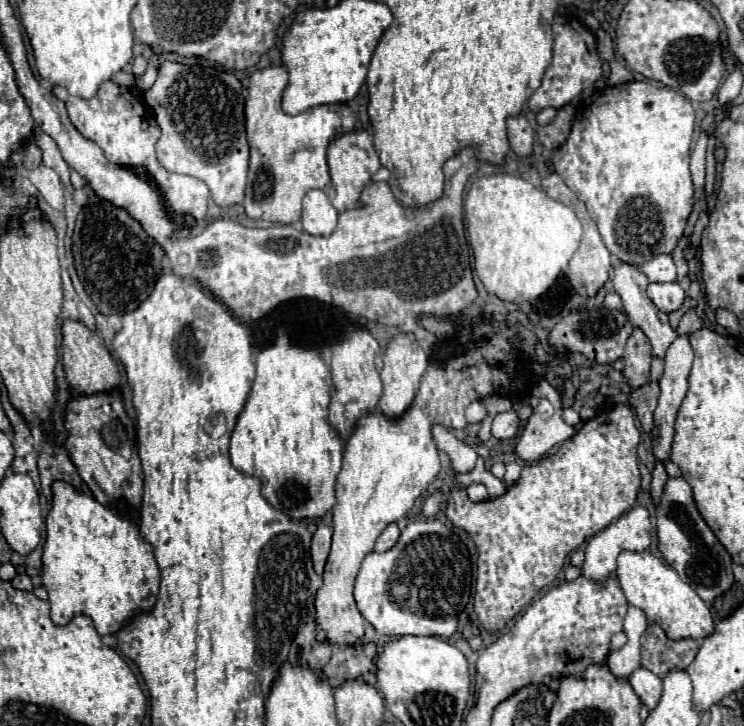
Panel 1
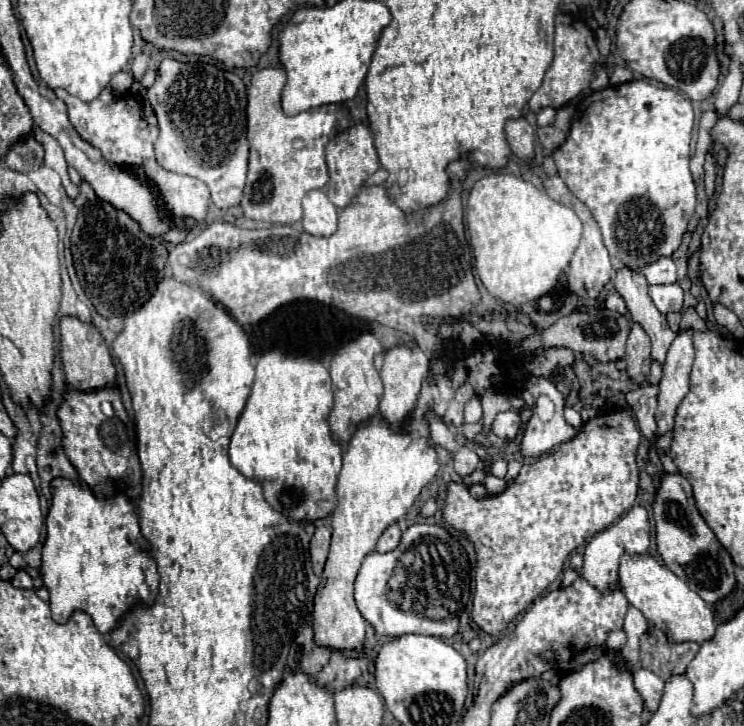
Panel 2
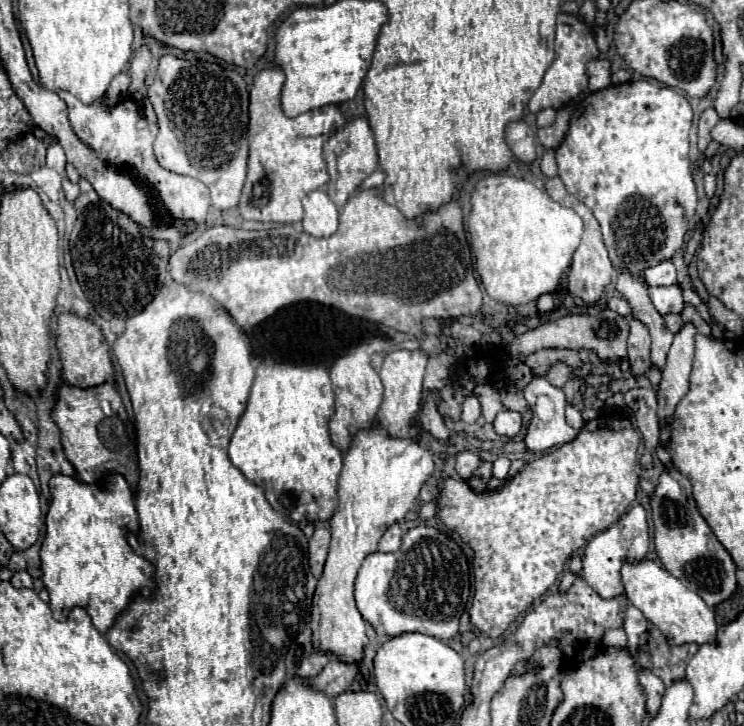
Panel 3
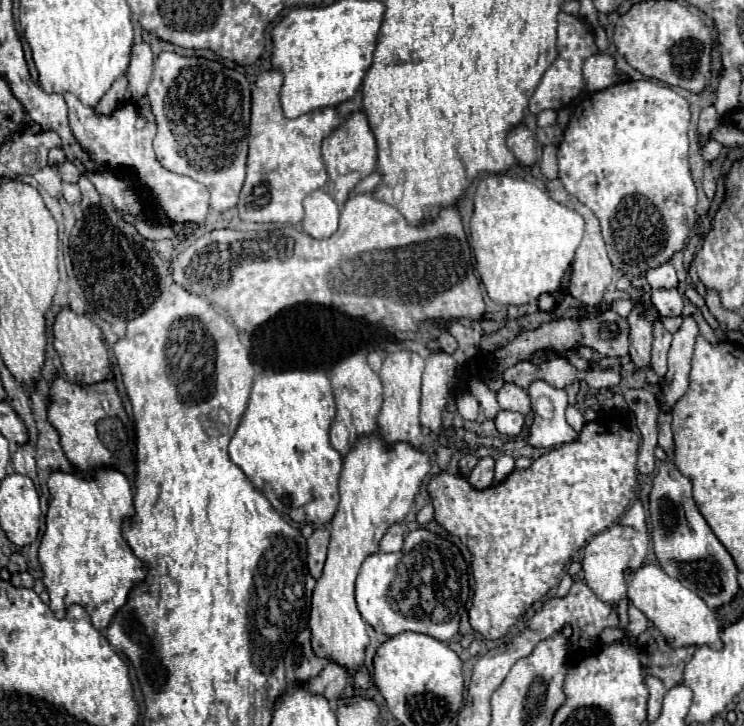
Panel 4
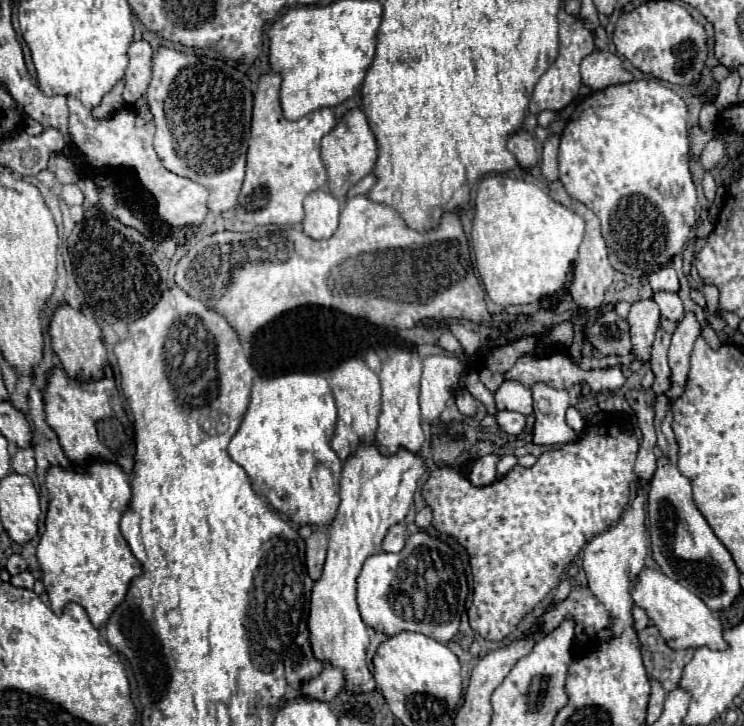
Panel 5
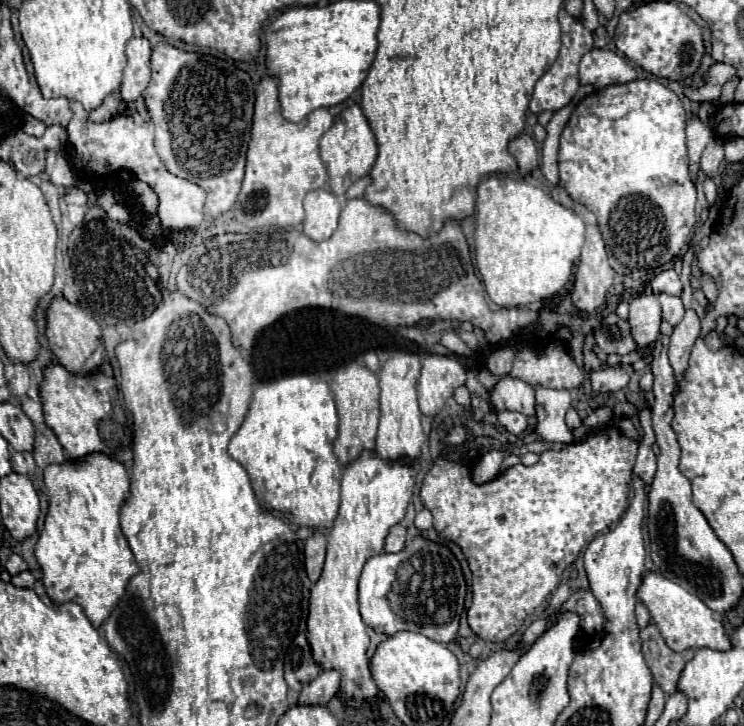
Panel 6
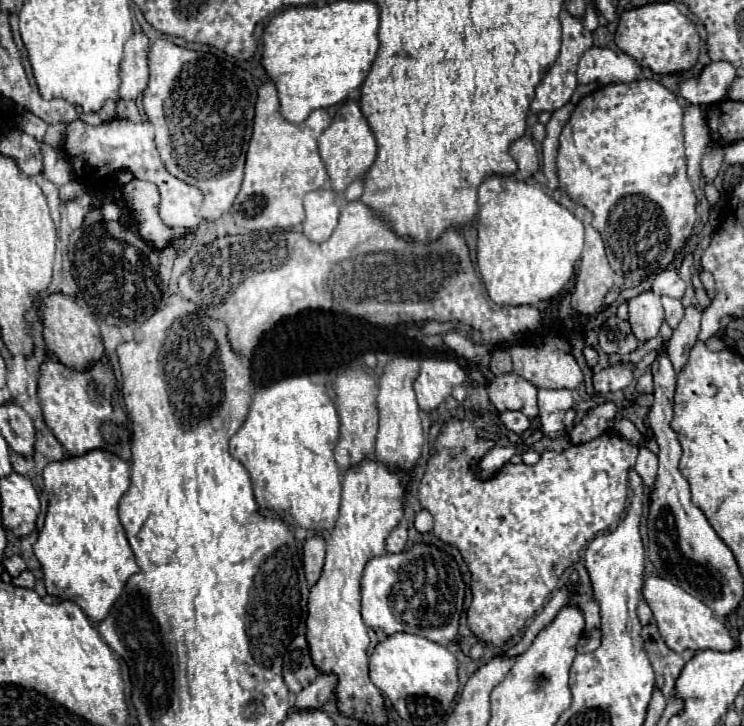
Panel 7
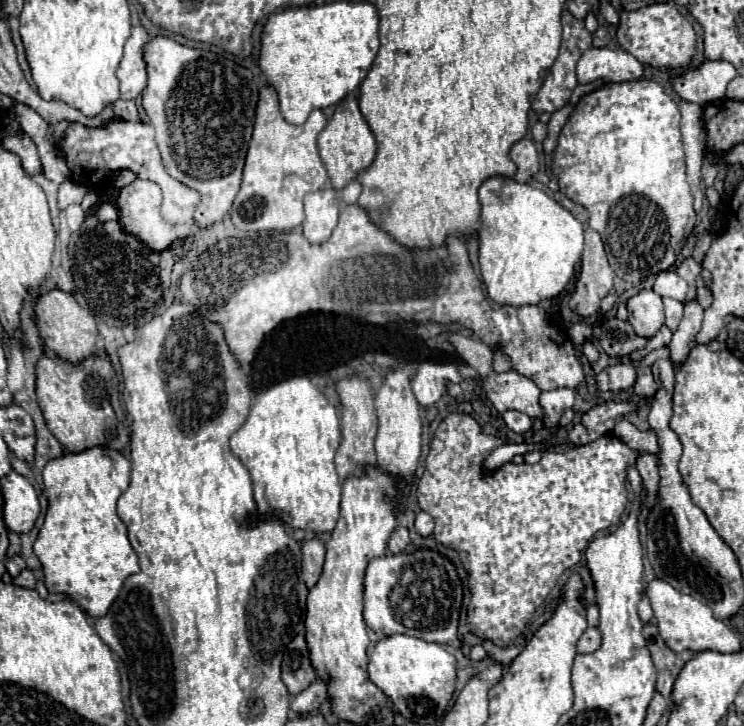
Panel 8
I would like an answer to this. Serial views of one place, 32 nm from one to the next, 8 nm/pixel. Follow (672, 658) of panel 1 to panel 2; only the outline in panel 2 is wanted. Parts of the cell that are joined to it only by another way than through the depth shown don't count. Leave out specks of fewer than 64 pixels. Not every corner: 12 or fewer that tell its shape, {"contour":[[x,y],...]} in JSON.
{"contour":[[660,628],[640,636],[642,668],[666,680],[686,672],[698,642],[670,642]]}

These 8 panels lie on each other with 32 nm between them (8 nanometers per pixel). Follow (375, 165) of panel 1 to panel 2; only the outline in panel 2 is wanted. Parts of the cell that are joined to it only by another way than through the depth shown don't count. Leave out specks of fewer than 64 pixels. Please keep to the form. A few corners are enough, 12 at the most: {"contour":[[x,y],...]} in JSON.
{"contour":[[370,130],[326,146],[328,198],[342,210],[380,168]]}

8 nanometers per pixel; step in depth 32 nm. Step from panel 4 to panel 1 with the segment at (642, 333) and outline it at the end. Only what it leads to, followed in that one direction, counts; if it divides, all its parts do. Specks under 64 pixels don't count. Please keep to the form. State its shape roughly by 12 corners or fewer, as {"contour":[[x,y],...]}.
{"contour":[[636,328],[626,342],[622,370],[630,388],[650,380],[652,346]]}

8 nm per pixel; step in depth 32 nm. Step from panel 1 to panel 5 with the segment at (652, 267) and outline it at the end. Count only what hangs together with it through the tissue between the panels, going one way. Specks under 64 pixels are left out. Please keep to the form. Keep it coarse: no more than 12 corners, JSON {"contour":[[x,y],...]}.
{"contour":[[672,264],[648,274],[652,290],[680,288]]}

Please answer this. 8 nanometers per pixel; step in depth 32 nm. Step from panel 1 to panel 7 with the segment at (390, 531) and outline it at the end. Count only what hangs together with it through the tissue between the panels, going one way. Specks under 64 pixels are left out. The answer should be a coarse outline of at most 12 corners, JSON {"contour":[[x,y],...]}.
{"contour":[[398,526],[386,538],[386,552],[404,550],[406,526]]}

